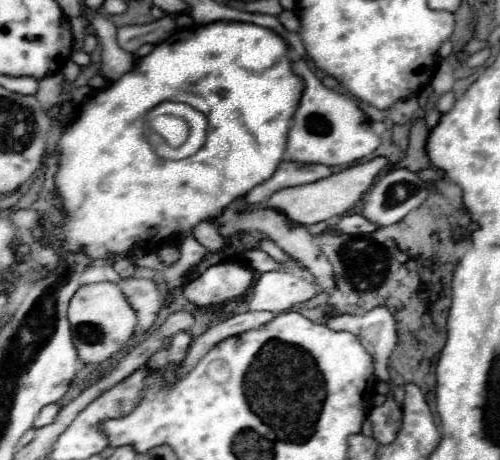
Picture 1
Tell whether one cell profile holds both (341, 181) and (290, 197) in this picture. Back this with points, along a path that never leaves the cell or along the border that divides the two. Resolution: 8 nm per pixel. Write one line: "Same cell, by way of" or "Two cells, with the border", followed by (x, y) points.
Same cell, by way of (317, 192)

